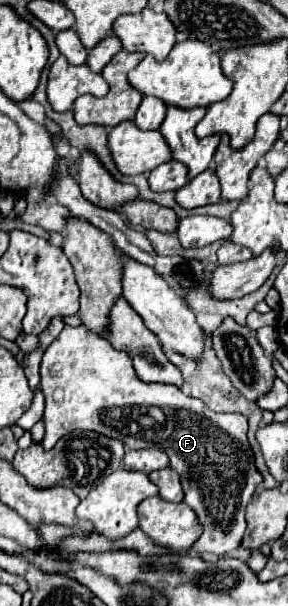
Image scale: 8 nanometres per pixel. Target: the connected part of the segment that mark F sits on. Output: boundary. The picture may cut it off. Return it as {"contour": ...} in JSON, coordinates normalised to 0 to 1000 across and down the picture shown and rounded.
{"contour":[[[226,538],[205,558],[156,578],[142,594],[142,644],[156,650],[156,743],[184,739],[212,719],[267,706],[406,723],[469,743],[559,739],[587,752],[594,772],[628,785],[642,832],[677,842],[691,865],[705,868],[705,881],[663,908],[684,914],[740,911],[774,917],[781,911],[837,901],[851,878],[851,838],[865,825],[878,825],[899,799],[913,799],[913,785],[885,769],[885,752],[858,729],[858,690],[844,683],[760,683],[726,677],[705,660],[642,653],[601,634],[510,634],[483,627],[434,581],[399,578],[358,554],[295,548],[281,538]]]}

